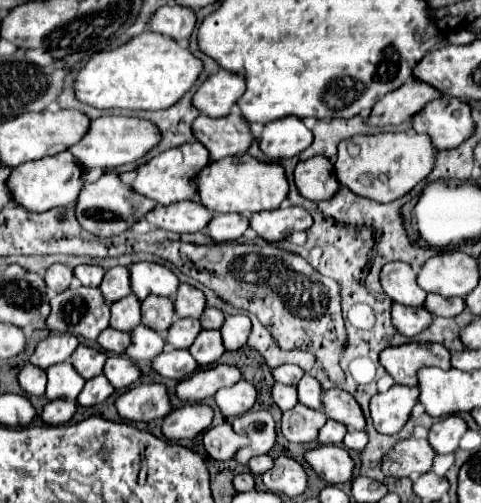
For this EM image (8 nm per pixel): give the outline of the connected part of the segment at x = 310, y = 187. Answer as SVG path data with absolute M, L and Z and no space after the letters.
M322 155L300 161L294 171L294 183L300 195L310 201L332 199L340 189L334 165L330 163L328 157Z

